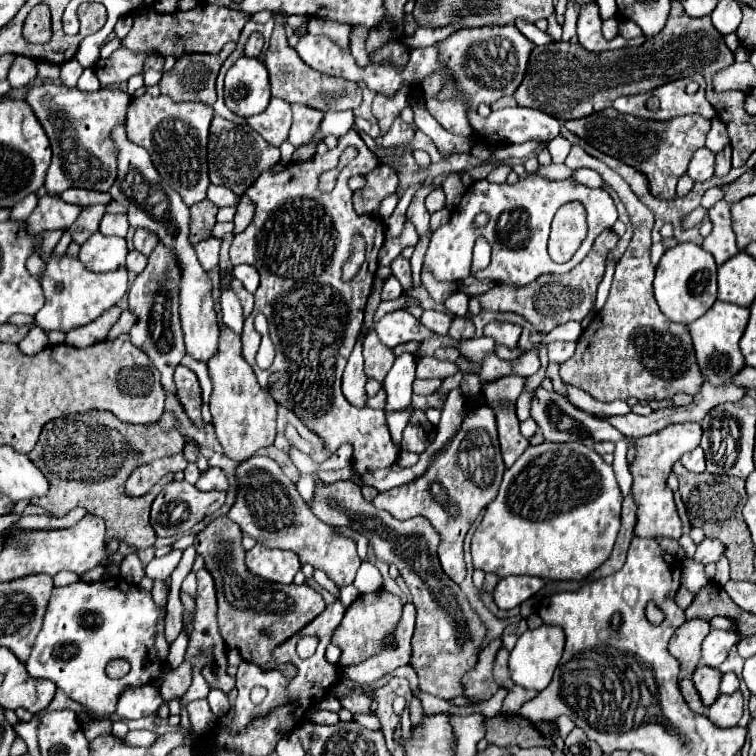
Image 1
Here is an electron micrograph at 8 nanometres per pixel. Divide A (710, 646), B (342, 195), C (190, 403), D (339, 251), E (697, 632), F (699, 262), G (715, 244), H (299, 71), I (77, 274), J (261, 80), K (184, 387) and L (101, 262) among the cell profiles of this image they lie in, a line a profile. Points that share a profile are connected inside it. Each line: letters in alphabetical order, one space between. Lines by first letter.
A
B D
C K
E
F
G
H
I
J
L

